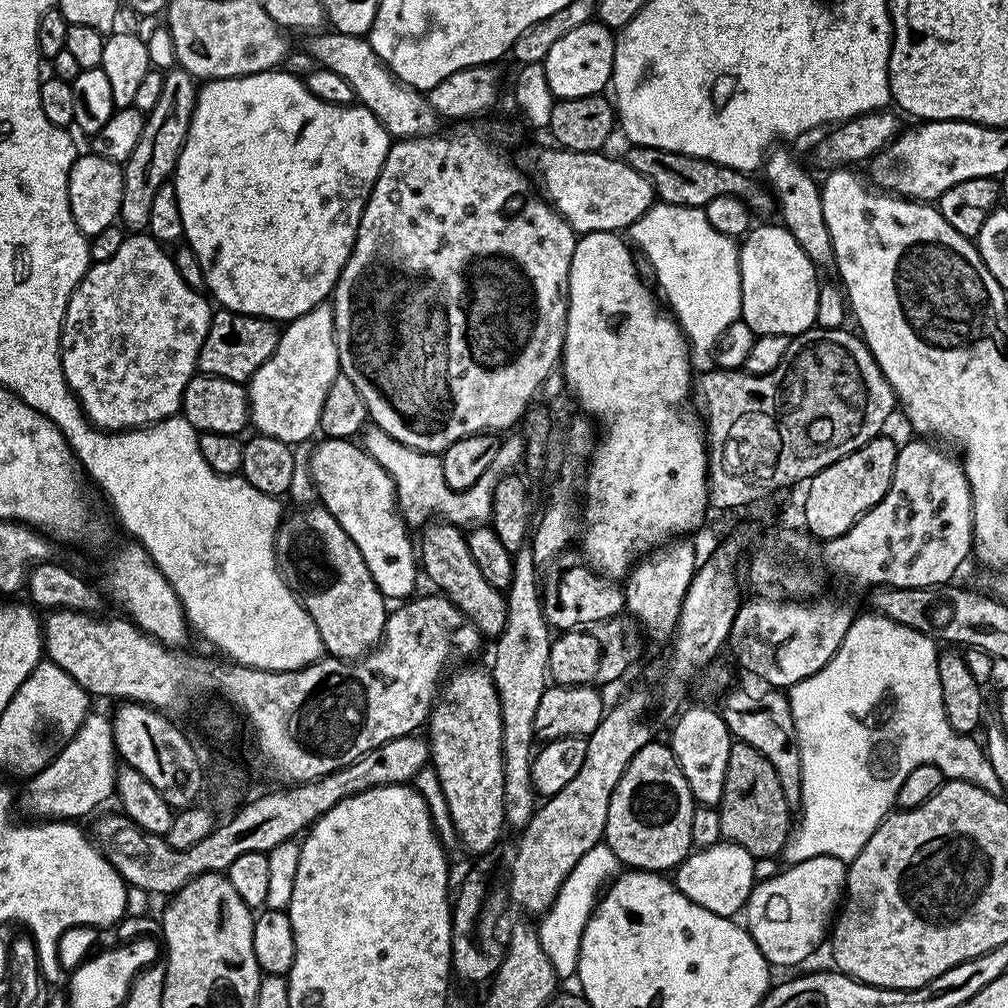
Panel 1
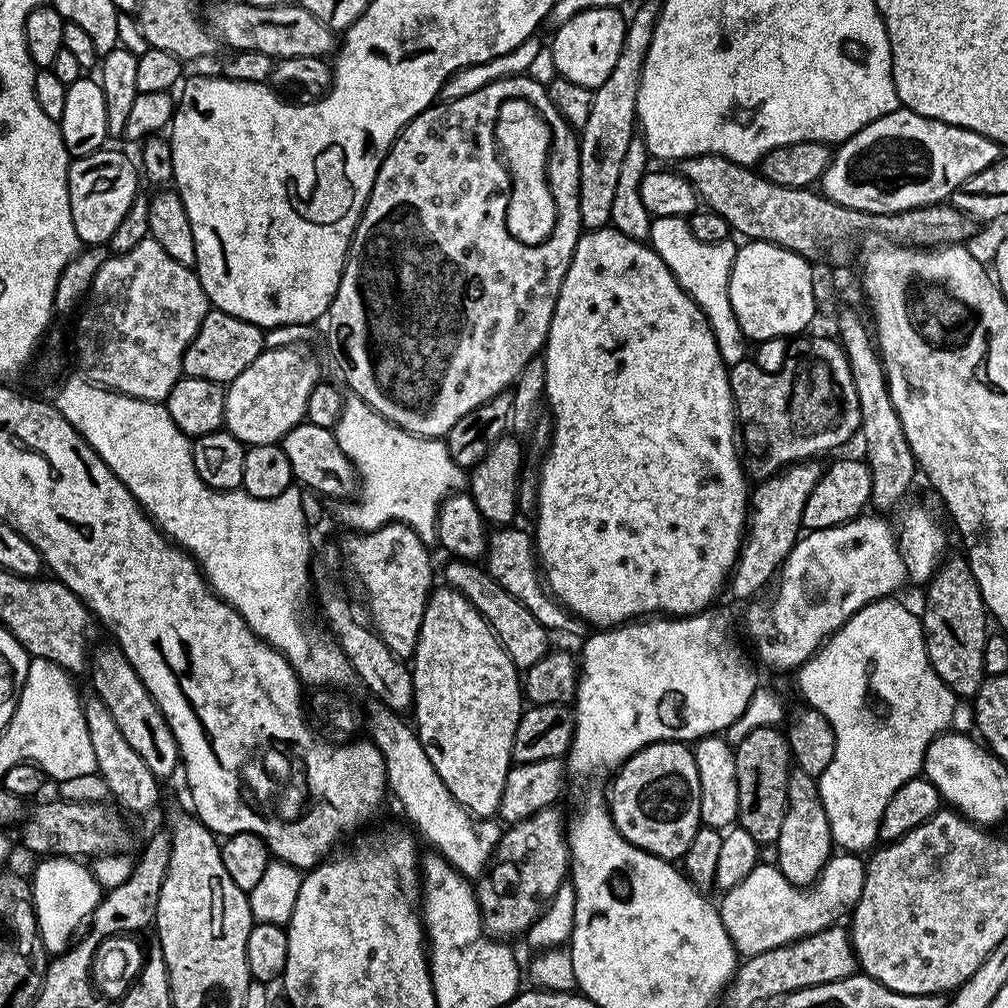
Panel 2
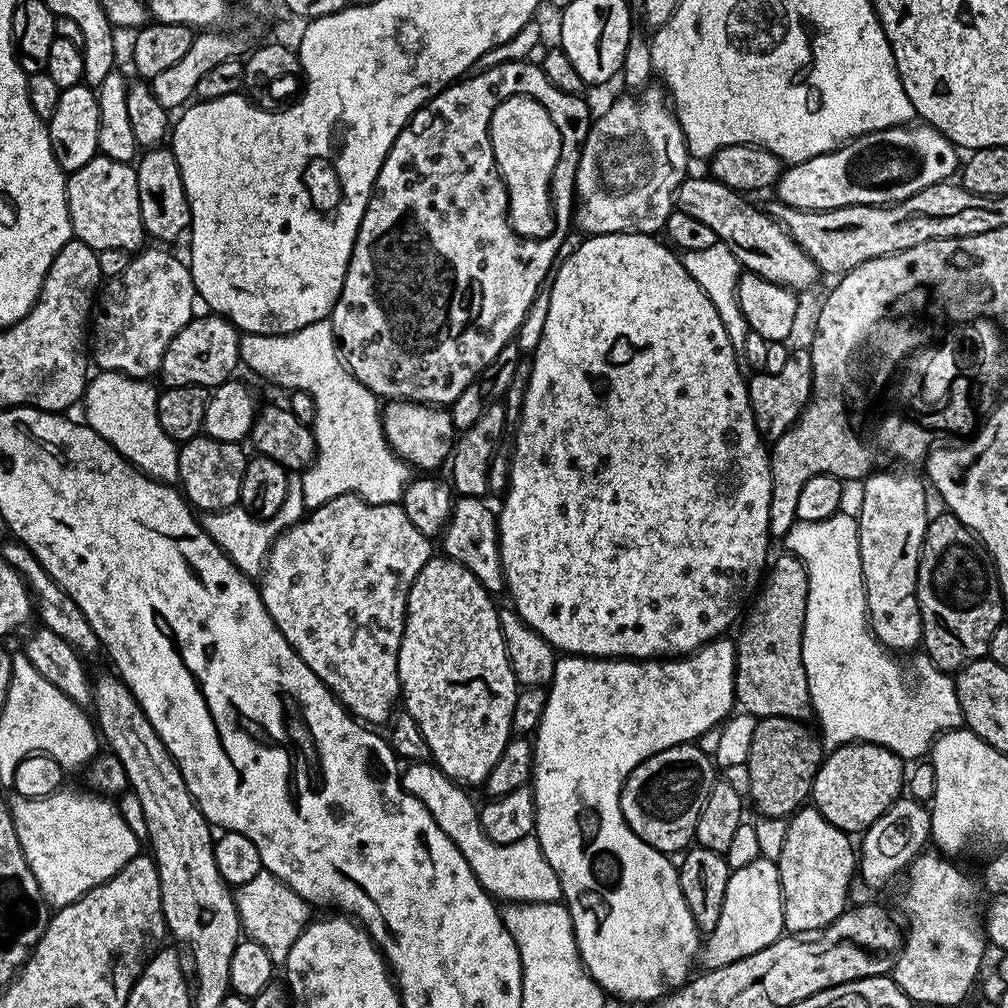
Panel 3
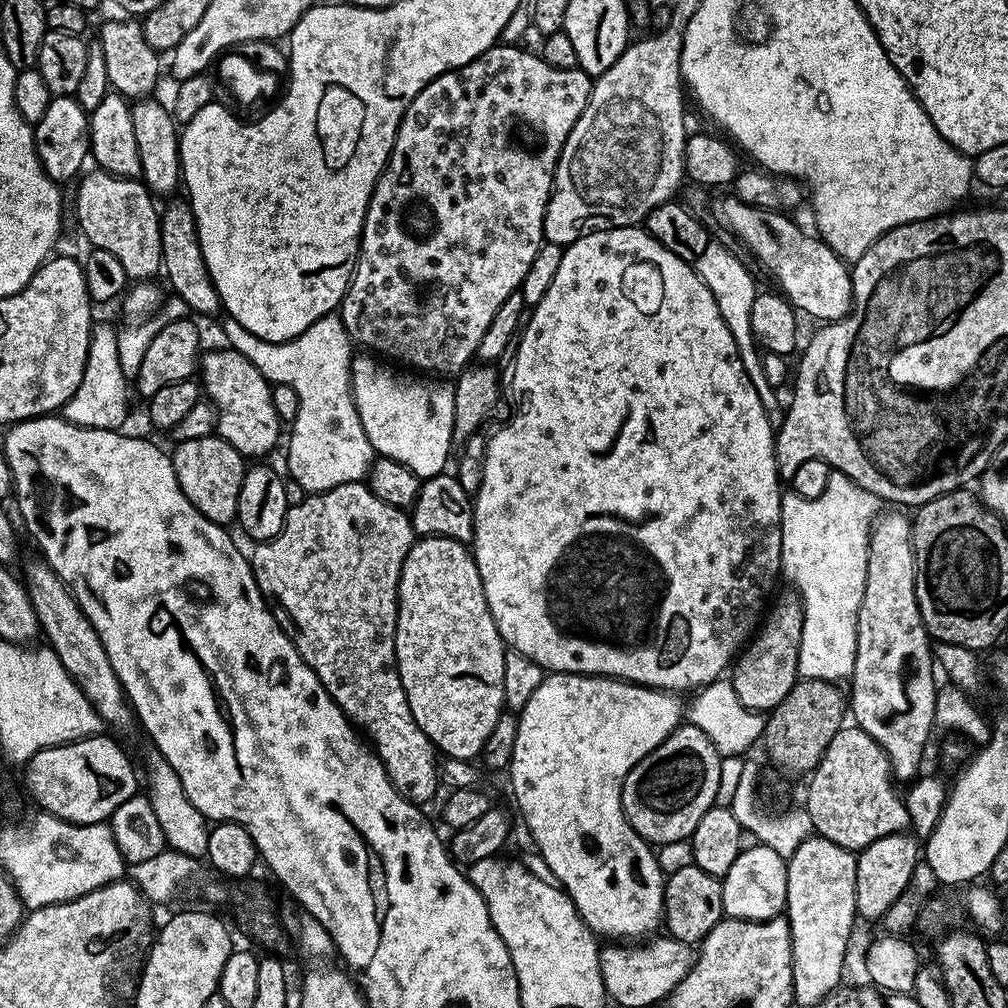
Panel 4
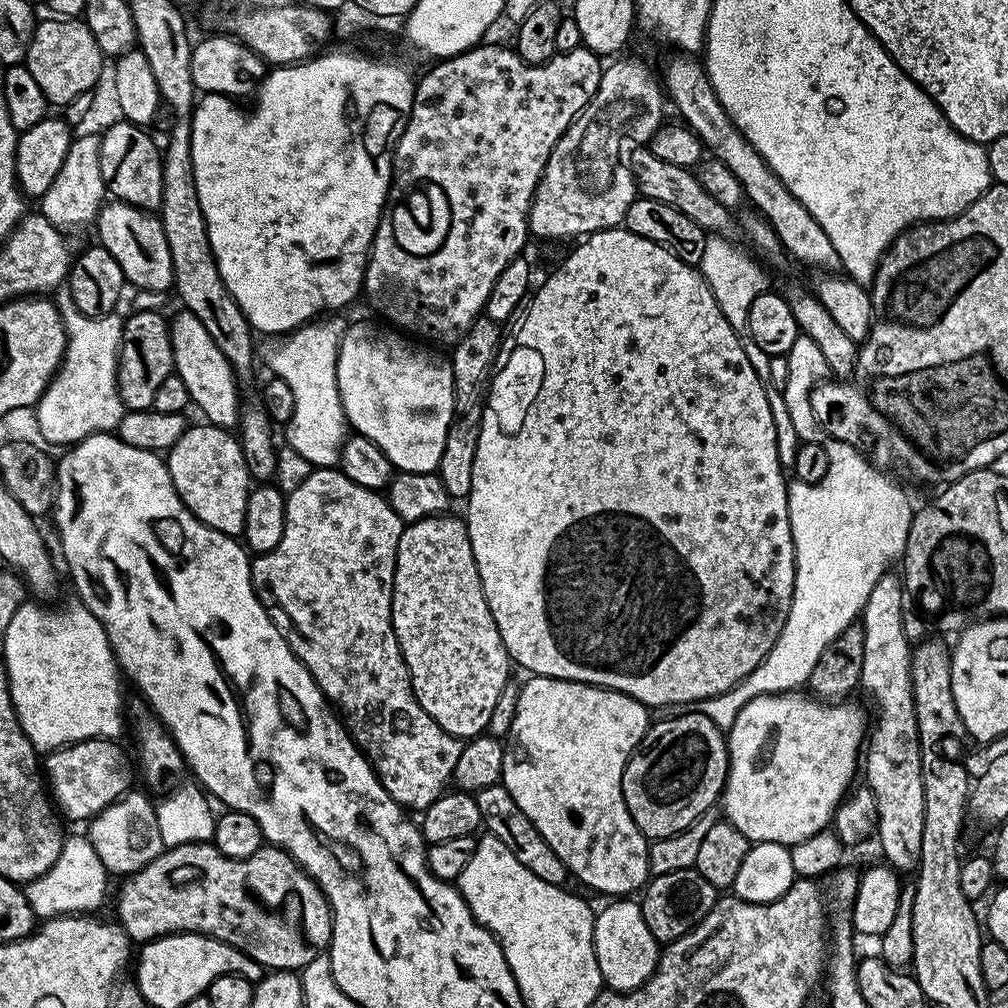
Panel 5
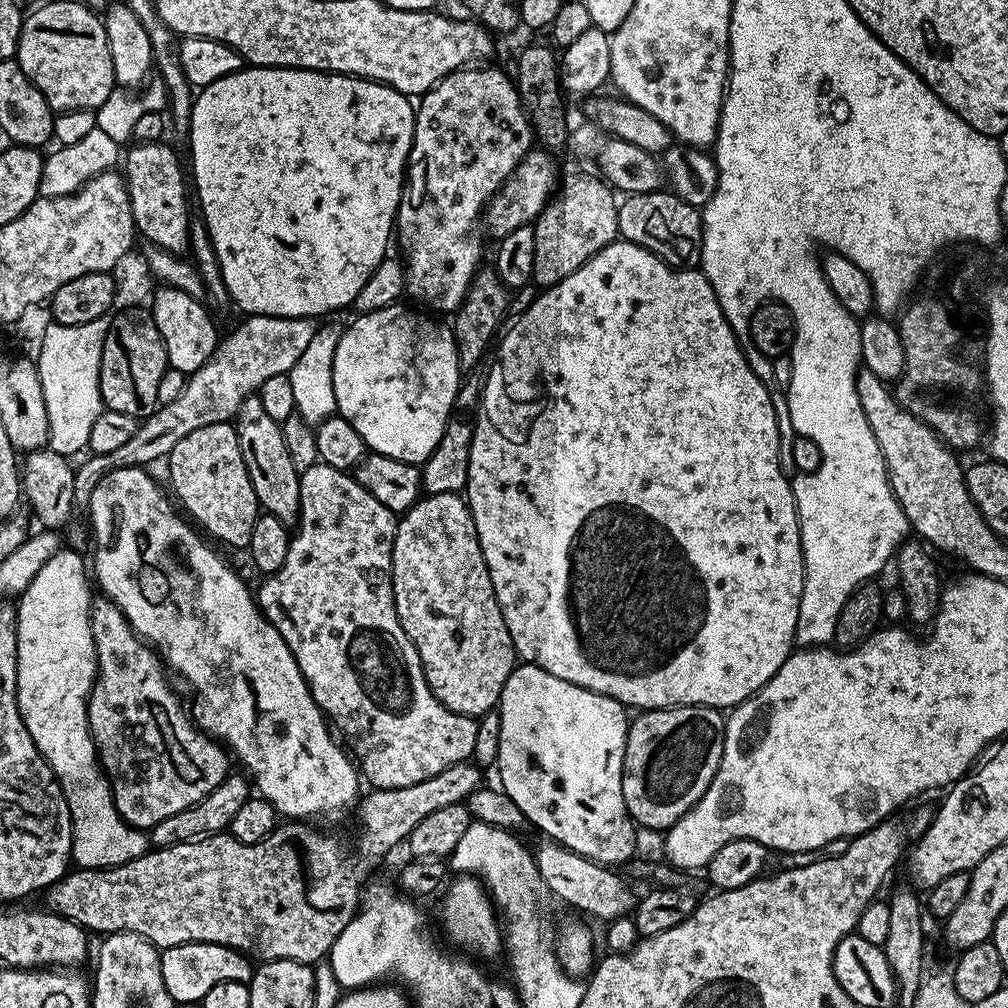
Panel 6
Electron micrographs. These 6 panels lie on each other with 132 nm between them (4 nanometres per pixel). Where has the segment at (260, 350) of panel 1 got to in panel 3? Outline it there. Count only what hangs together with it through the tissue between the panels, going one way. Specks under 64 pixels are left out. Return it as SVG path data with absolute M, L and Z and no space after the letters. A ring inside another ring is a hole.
M207 314L208 316L197 315L186 326L182 326L182 330L178 330L178 334L174 334L174 338L170 342L170 346L166 346L166 354L162 354L162 366L160 367L158 376L159 379L164 379L162 382L164 388L173 388L174 386L198 386L215 390L219 384L224 384L227 380L233 379L232 372L237 367L241 367L242 361L240 358L240 337L235 324L231 324L229 320L225 320L222 316L215 314Z

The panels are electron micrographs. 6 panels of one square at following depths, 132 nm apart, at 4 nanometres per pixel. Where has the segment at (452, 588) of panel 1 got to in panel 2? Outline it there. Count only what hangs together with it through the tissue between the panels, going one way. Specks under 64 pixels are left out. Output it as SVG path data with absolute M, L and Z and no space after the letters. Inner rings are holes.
M455 558L447 562L449 564L444 568L443 583L449 588L459 590L480 611L517 670L527 670L534 666L538 658L550 651L548 629L542 626L542 622L538 622L538 618L534 618L534 614L530 614L530 610L526 610L526 606L522 606L522 602L518 602L518 598L506 594L506 590L502 590L502 586L498 586L498 582L494 582L494 578L490 578L490 574L479 563Z

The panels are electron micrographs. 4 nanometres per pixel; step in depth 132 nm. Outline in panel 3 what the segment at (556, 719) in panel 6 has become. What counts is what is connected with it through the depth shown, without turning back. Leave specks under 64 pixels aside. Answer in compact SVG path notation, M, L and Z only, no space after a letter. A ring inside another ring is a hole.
M728 638L712 640L709 644L679 658L653 658L650 660L625 660L623 658L601 658L598 656L561 655L554 666L554 678L546 691L546 706L542 710L540 724L534 733L532 746L532 779L530 787L536 803L536 827L534 835L542 846L542 854L546 854L546 862L554 866L554 874L558 874L558 882L562 886L562 900L568 907L570 918L573 920L573 932L576 935L577 950L584 969L594 982L598 984L609 997L617 996L620 1000L637 1000L647 1005L669 992L676 991L688 983L693 975L693 966L697 963L698 953L702 943L702 933L697 928L690 908L686 906L686 898L682 898L680 874L668 861L667 855L654 846L642 842L638 834L630 830L626 818L620 809L620 791L624 789L628 776L648 756L658 754L670 746L678 746L689 742L699 741L700 736L721 722L728 720L734 708L735 696L735 660L736 645Z

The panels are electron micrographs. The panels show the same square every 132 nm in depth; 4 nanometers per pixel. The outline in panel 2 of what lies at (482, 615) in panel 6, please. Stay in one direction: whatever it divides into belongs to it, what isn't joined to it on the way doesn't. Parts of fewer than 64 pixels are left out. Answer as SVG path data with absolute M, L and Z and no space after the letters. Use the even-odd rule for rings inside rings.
M447 586L437 587L428 597L428 605L422 614L422 626L418 634L416 651L410 657L410 671L412 673L412 708L414 713L416 712L414 727L426 754L430 757L430 762L434 762L434 770L438 774L438 778L442 778L442 782L446 782L446 790L450 790L450 794L454 794L454 798L473 818L495 817L500 811L502 790L506 786L506 774L514 764L512 743L514 742L514 730L518 730L522 711L521 673L510 662L506 650L500 645L500 639L492 631L492 627L482 618L480 611L459 590Z

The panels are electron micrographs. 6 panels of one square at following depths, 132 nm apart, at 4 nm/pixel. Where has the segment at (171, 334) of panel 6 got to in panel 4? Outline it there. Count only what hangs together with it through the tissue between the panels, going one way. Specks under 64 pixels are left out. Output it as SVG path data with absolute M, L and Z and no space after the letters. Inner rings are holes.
M223 346L217 352L205 351L200 357L198 365L198 380L202 385L202 392L216 409L216 432L234 450L238 450L245 458L264 458L264 455L280 440L280 428L282 422L278 418L278 410L274 410L274 398L272 397L272 384L262 373L242 354L238 354L231 346Z

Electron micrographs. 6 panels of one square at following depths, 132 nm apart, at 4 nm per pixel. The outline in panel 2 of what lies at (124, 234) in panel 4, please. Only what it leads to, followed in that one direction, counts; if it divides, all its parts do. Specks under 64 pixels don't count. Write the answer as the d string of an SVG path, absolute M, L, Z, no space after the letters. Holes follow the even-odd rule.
M105 146L89 156L75 157L68 166L68 193L70 194L70 214L74 230L81 245L104 246L121 225L138 195L136 189L138 168L128 156L115 152L111 146Z

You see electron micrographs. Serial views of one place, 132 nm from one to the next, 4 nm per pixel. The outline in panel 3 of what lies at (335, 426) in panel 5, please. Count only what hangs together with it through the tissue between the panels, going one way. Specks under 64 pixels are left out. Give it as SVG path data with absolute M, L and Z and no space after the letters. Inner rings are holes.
M331 319L319 320L310 326L306 326L297 332L289 332L287 336L254 336L244 334L240 337L240 358L243 367L249 368L252 372L257 372L260 376L265 376L268 380L273 380L276 384L292 384L295 391L310 394L310 398L314 398L314 406L316 407L316 420L310 425L312 433L316 435L316 457L312 459L311 464L302 472L302 498L304 499L305 509L311 510L322 506L326 502L330 502L330 498L338 498L342 494L352 492L356 496L360 496L366 502L371 504L394 504L404 495L406 486L410 479L410 468L405 461L396 455L396 451L388 445L388 440L384 437L384 421L382 419L381 401L370 390L366 390L366 386L362 386L362 382L358 382L358 378L354 378L354 374L349 370L348 365L342 359L341 349L336 343L336 336L332 333Z

